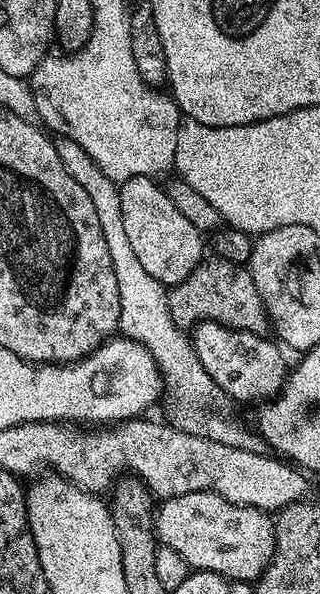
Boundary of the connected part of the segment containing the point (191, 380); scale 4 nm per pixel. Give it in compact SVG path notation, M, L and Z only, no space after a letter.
M58 136L53 139L53 144L64 164L64 168L68 168L68 176L72 176L72 180L76 180L80 184L80 188L84 188L84 192L88 192L88 196L92 196L96 216L100 219L100 232L104 232L104 242L108 244L108 254L112 256L112 272L116 272L116 284L120 284L119 331L125 337L144 344L144 348L148 348L148 352L152 352L152 360L156 360L158 371L162 374L165 397L167 399L170 397L171 408L182 417L182 422L180 421L181 429L187 430L189 434L200 434L229 446L249 447L251 445L249 436L236 423L229 422L228 419L221 418L218 414L209 414L206 411L220 397L218 385L214 383L212 376L208 376L208 372L204 372L191 339L187 335L186 338L182 335L185 334L183 327L177 326L172 320L172 312L168 308L167 287L162 286L160 280L148 276L148 271L140 264L136 252L132 252L132 243L128 241L128 235L126 235L124 229L124 216L120 212L119 183L113 182L108 176L104 176L104 172L100 172L100 168L96 168L96 162L88 156L88 152L84 152L84 148L80 148L80 144L76 144L76 140L68 140Z

